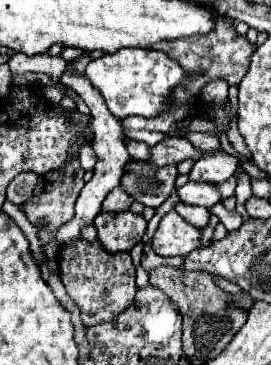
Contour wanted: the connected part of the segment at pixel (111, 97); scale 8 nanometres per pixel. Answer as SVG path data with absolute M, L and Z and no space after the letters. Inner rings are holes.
M126 47L116 51L114 55L104 55L100 59L92 59L86 67L86 77L92 85L102 93L110 113L116 119L140 115L140 117L156 117L160 107L168 103L170 91L184 81L196 79L198 75L186 75L180 65L164 55L162 51L148 51L140 47Z

